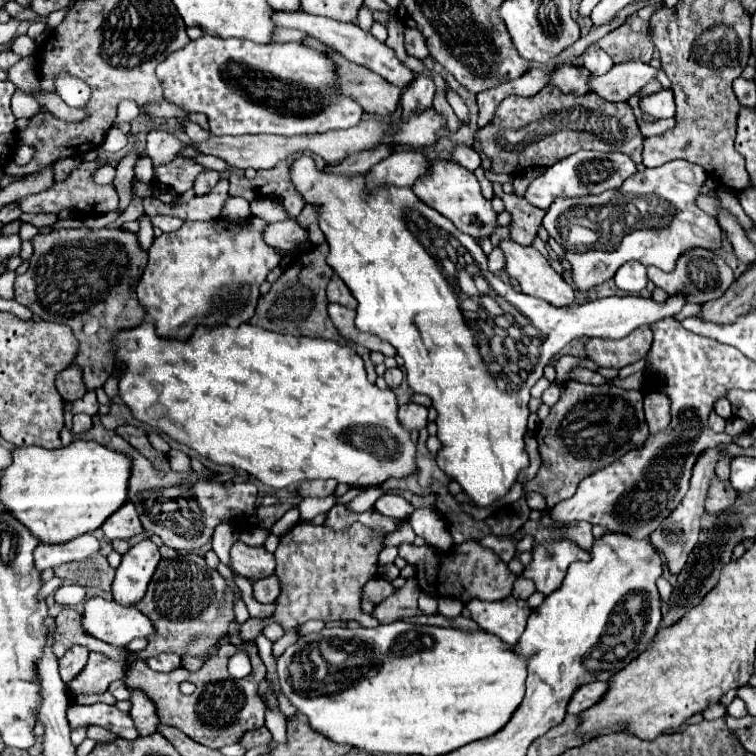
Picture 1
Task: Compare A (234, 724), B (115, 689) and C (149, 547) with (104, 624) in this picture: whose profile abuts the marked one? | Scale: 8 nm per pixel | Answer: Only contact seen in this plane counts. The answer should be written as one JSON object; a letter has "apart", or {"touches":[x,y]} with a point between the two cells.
{"A":{"touches":[97,638]},"B":"apart","C":{"touches":[120,603]}}

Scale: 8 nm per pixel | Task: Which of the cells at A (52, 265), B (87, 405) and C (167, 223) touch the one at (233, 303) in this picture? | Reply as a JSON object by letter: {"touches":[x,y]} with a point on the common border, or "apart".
{"A":{"touches":[137,284]},"B":"apart","C":{"touches":[174,230]}}

